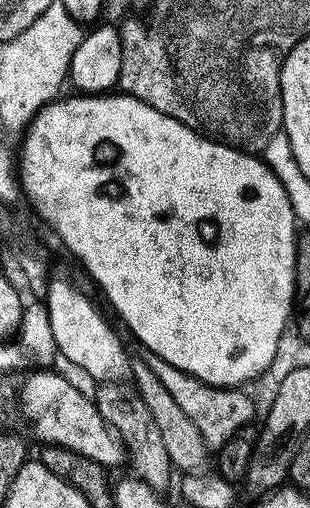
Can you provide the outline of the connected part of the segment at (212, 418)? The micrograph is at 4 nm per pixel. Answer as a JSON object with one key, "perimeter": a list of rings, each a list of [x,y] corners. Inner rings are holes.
{"perimeter":[[[150,356],[148,363],[159,383],[163,383],[171,399],[175,399],[175,403],[179,405],[179,411],[183,411],[183,415],[187,415],[187,419],[198,428],[199,435],[210,450],[220,449],[223,443],[227,443],[227,439],[231,439],[231,435],[235,435],[244,425],[254,420],[253,401],[240,388],[216,389],[214,385],[205,385],[199,379],[171,367],[158,357]]]}

